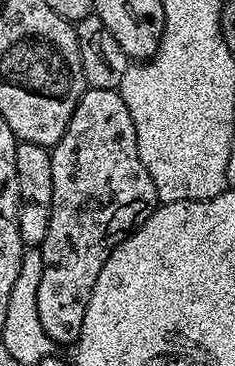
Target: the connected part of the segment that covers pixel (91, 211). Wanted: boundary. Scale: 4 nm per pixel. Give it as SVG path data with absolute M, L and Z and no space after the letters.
M86 88L85 94L79 99L79 103L71 115L71 123L67 127L67 131L63 131L59 143L52 146L51 187L53 188L51 191L51 227L47 227L47 239L43 239L43 243L39 247L43 255L43 279L39 281L39 295L37 296L39 319L42 320L43 329L47 331L47 335L53 340L54 346L72 346L81 337L83 315L87 315L87 303L91 299L91 291L95 287L95 279L99 279L99 271L103 271L103 263L107 263L109 252L119 243L123 243L123 239L127 239L134 229L139 228L156 211L159 204L155 183L151 179L147 167L143 167L143 163L139 159L139 147L137 146L135 123L131 119L131 111L127 111L127 103L123 103L118 90Z

